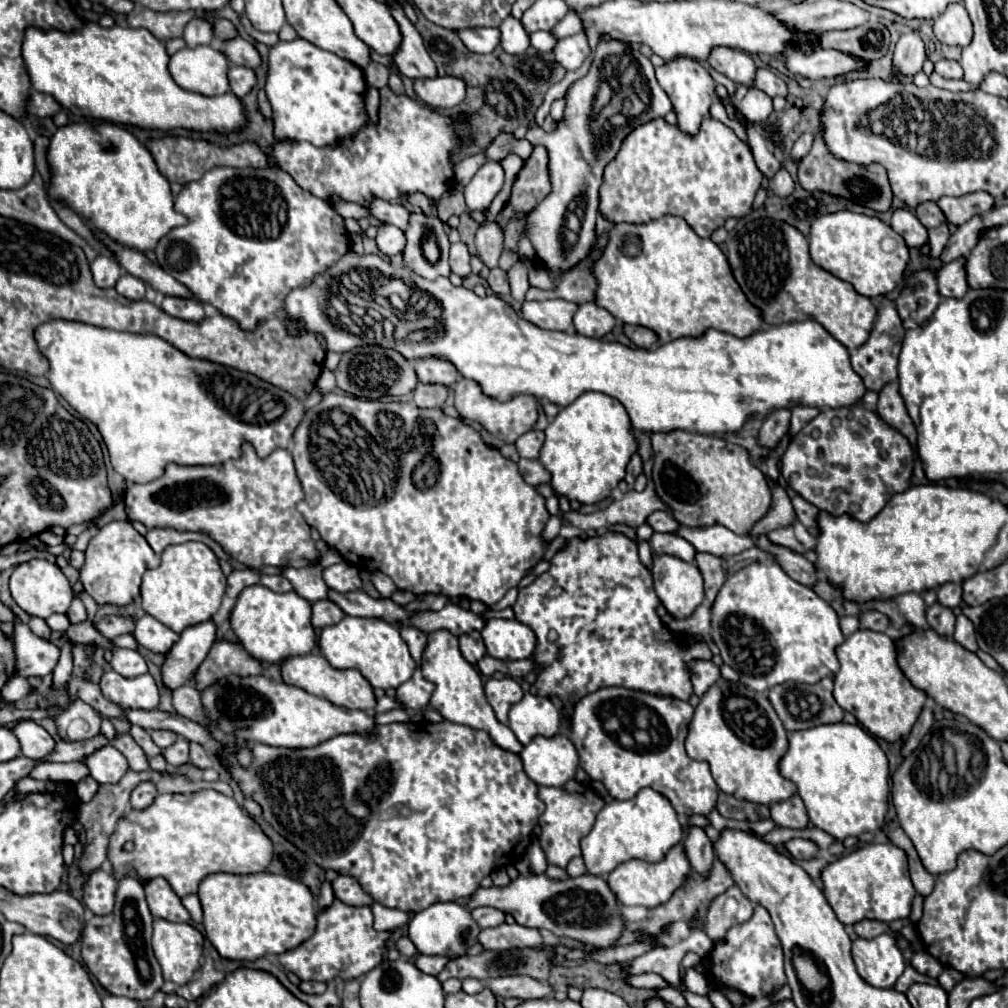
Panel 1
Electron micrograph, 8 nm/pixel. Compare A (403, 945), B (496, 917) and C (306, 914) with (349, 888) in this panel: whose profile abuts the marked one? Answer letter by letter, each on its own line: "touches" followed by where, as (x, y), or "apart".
A: apart
B: apart
C: apart

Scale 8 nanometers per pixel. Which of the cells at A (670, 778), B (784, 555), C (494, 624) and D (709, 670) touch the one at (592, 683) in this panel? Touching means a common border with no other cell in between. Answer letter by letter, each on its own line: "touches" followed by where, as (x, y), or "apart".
A: touches (622, 687)
B: apart
C: touches (531, 630)
D: touches (687, 670)

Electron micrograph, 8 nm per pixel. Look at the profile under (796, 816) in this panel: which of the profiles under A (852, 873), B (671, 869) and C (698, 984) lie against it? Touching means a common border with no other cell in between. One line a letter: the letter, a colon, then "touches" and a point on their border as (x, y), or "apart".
A: apart
B: apart
C: apart

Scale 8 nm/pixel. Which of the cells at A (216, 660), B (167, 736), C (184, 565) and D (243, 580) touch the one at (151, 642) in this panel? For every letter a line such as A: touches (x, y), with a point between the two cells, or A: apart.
A: apart
B: apart
C: touches (162, 623)
D: apart

